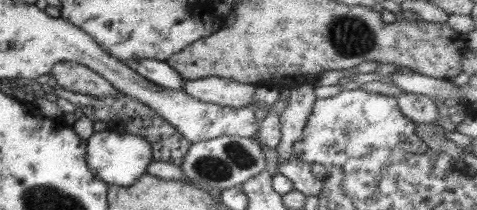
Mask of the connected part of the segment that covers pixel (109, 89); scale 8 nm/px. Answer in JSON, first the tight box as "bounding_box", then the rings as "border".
{"bounding_box":[51,61,119,97],"border":[[[61,61],[54,64],[51,75],[60,87],[74,93],[85,93],[94,97],[119,94],[105,77],[75,61]]]}

